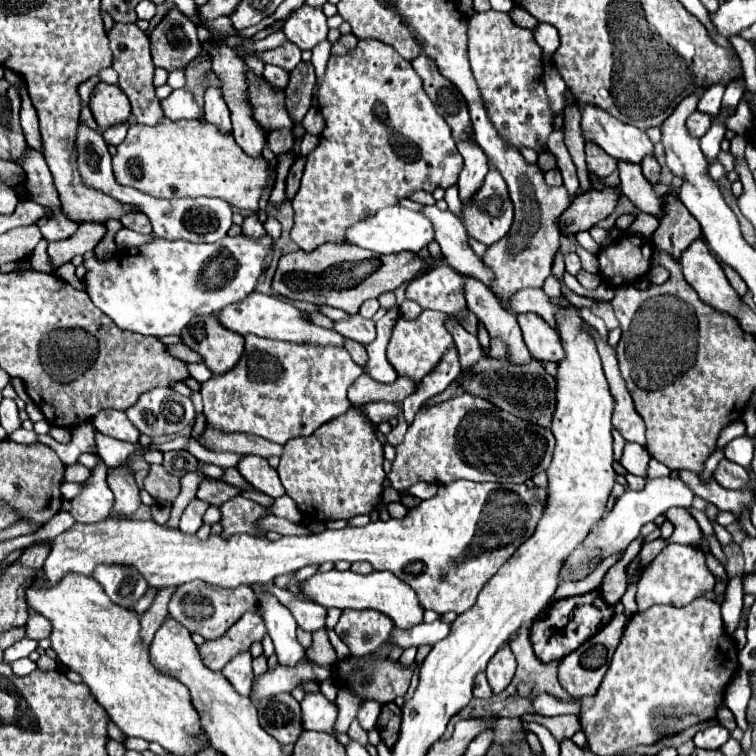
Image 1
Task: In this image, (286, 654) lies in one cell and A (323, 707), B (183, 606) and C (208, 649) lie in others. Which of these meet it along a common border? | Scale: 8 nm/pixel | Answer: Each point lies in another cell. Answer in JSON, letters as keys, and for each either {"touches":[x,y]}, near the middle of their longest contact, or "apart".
{"A":"apart","B":{"touches":[256,603]},"C":{"touches":[263,621]}}

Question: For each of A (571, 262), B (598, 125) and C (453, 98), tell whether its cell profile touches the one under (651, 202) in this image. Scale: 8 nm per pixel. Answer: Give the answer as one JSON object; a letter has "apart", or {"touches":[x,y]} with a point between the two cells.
{"A":"apart","B":{"touches":[628,161]},"C":"apart"}

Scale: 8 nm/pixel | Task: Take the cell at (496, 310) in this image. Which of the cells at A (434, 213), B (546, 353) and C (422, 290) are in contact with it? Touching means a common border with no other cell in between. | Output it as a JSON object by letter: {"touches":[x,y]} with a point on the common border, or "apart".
{"A":{"touches":[476,278]},"B":{"touches":[523,338]},"C":{"touches":[463,291]}}

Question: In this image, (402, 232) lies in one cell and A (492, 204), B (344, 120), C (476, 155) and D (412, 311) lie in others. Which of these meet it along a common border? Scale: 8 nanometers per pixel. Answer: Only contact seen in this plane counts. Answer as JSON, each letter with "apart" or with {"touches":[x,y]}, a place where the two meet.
{"A":"apart","B":{"touches":[363,216]},"C":"apart","D":"apart"}

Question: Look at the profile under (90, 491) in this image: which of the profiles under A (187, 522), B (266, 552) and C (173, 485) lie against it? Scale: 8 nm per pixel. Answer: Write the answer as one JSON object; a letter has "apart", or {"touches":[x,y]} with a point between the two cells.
{"A":"apart","B":{"touches":[91,523]},"C":"apart"}

